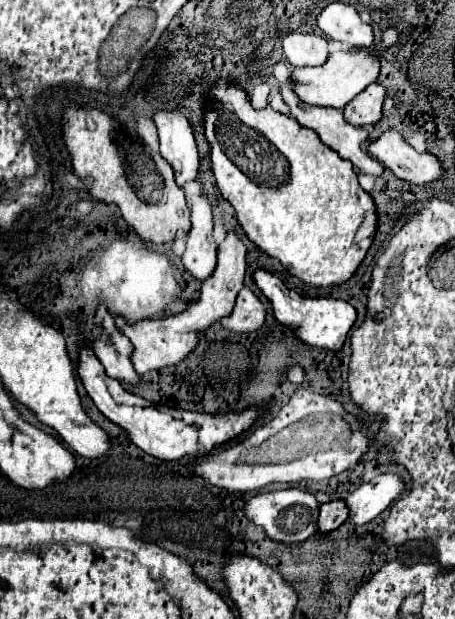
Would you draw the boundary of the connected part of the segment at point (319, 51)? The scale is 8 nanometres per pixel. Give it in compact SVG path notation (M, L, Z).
M288 34L282 46L292 66L320 66L328 58L328 42L318 34Z

